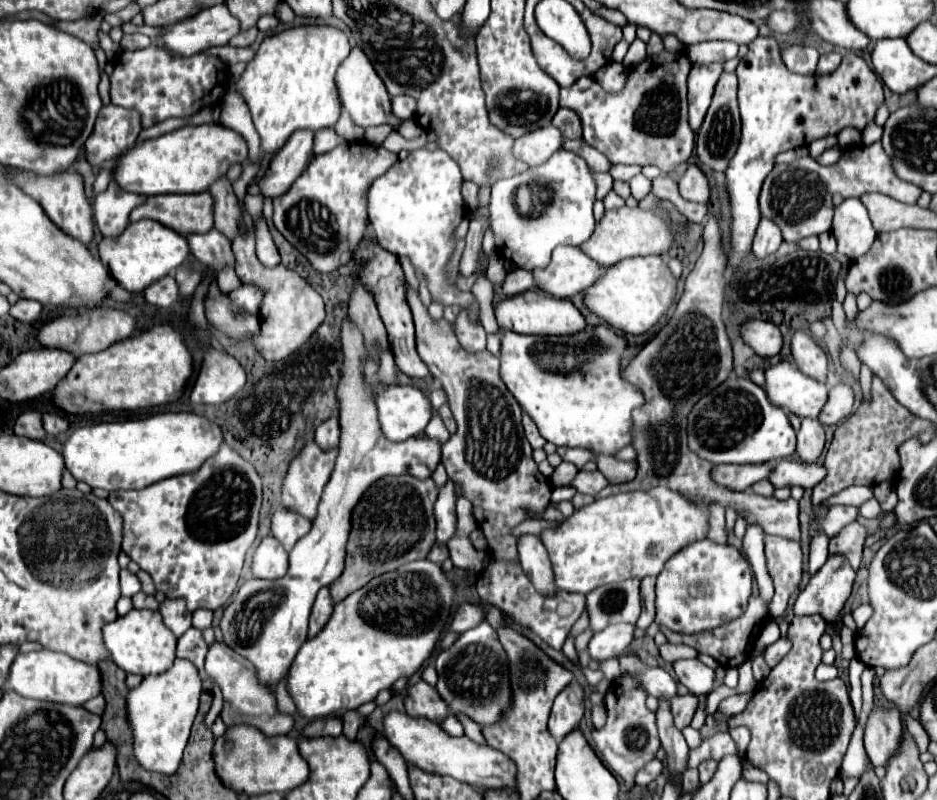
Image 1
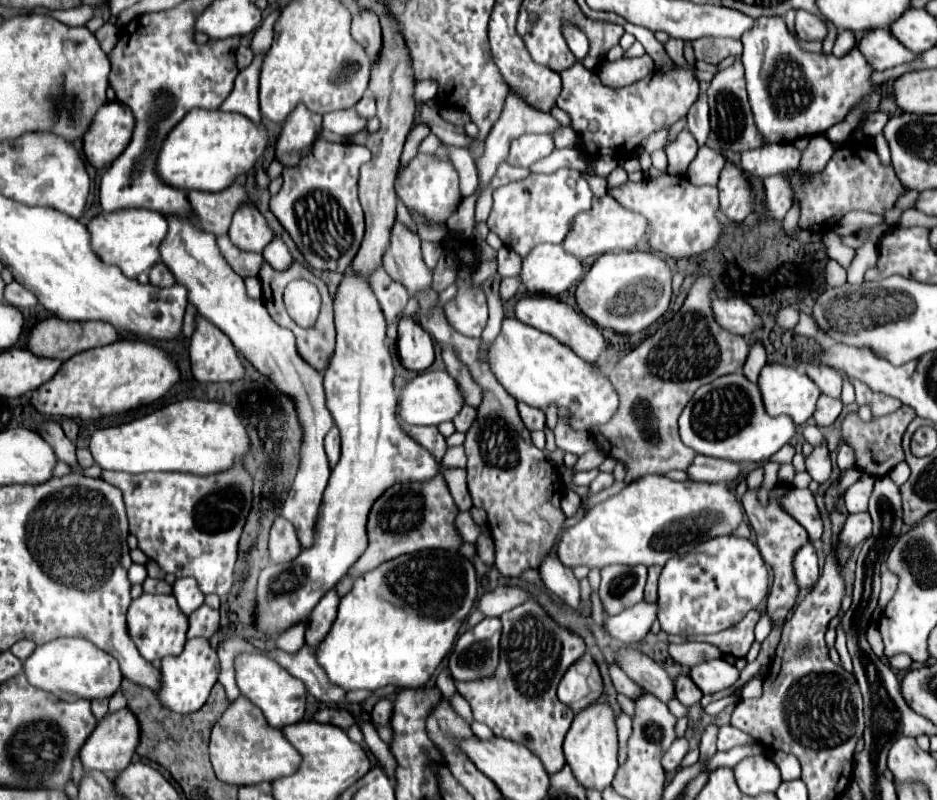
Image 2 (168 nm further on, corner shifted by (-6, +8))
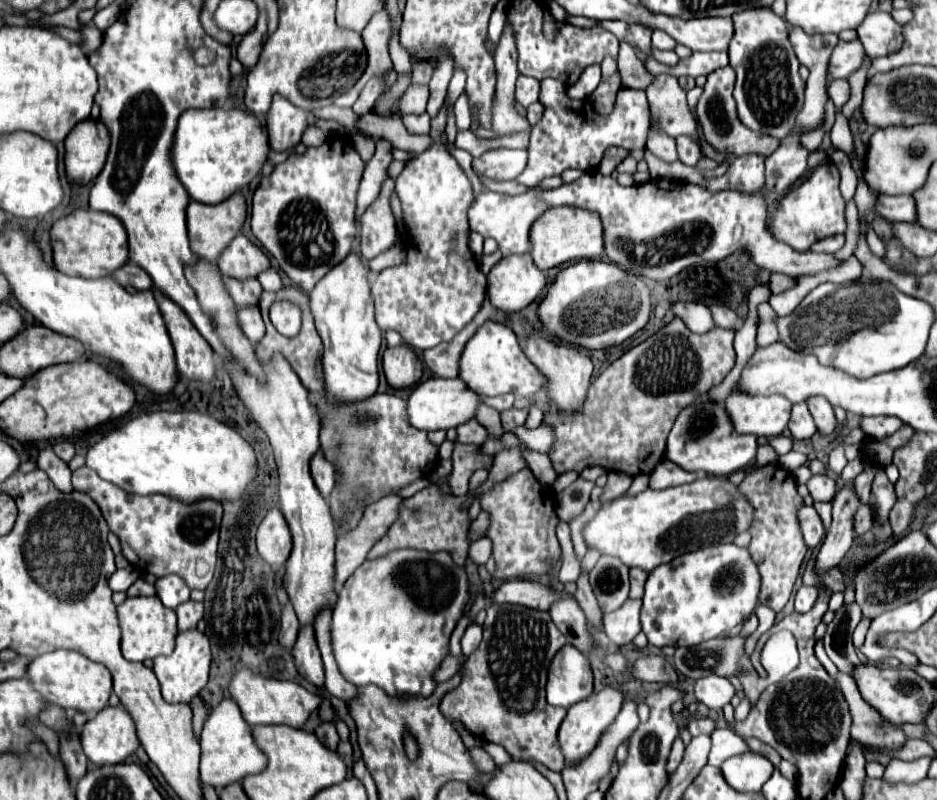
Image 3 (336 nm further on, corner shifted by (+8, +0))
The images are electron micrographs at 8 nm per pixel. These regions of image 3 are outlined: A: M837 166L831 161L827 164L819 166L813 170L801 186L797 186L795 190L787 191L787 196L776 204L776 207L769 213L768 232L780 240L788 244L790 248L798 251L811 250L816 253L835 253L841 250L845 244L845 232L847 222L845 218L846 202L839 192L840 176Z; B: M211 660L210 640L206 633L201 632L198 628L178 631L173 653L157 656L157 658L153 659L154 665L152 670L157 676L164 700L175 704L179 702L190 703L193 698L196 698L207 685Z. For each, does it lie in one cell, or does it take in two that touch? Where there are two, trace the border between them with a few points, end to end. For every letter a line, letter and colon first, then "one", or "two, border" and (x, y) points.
A: two, border (844, 235), (838, 233), (824, 237), (815, 241), (810, 248)
B: one

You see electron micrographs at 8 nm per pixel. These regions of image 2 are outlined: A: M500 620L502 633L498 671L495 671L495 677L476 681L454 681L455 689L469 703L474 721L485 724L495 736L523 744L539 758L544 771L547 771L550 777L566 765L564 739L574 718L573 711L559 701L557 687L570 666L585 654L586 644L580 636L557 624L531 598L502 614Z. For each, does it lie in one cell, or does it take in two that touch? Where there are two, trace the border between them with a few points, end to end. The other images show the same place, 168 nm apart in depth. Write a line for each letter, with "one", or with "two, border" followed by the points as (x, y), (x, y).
A: one

